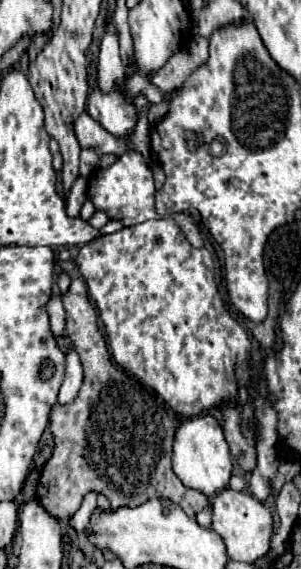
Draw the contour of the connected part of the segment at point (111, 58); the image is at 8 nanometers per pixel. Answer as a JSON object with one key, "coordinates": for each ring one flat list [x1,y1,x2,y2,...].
{"coordinates":[[107,32,101,42,101,54,99,54,99,86,103,90,111,90,115,86,115,78,123,78,125,68,119,58,119,38,113,32]]}

